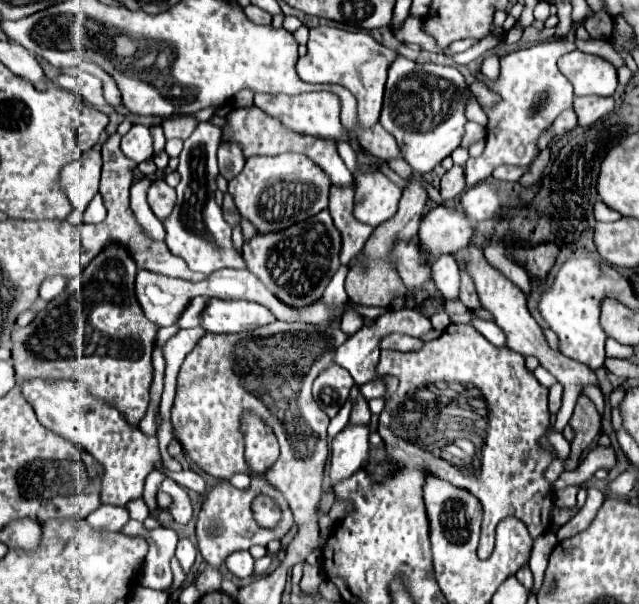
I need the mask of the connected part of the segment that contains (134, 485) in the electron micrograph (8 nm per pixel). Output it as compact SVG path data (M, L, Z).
M32 379L22 383L22 395L36 411L38 421L56 435L72 441L76 447L88 451L104 469L102 475L102 505L126 505L132 499L140 499L144 491L144 479L160 461L158 437L144 435L138 425L126 421L126 417L104 399L90 395L88 387L78 381L44 381Z

